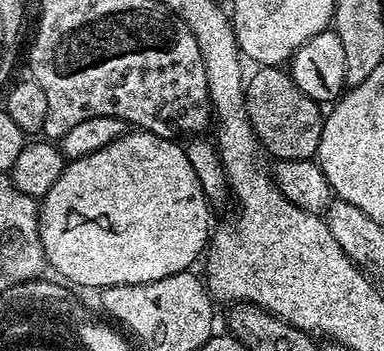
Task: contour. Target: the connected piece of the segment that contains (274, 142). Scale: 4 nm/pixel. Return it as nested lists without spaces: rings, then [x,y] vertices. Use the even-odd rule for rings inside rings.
[[[258,67],[246,84],[246,112],[262,150],[267,156],[279,159],[314,159],[318,154],[322,132],[323,108],[296,85],[296,81],[282,67]]]

